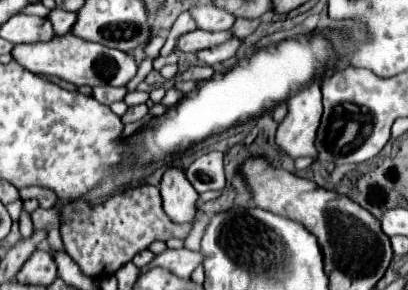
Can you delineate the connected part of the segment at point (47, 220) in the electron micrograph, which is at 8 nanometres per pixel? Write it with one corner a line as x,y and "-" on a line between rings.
52,207
52,209
36,209
32,213
32,223
34,223
34,229
46,229
48,231
48,243
52,249
58,249
62,251
62,243
60,243
60,233
58,233
58,227
60,227
60,217
58,217
58,209

